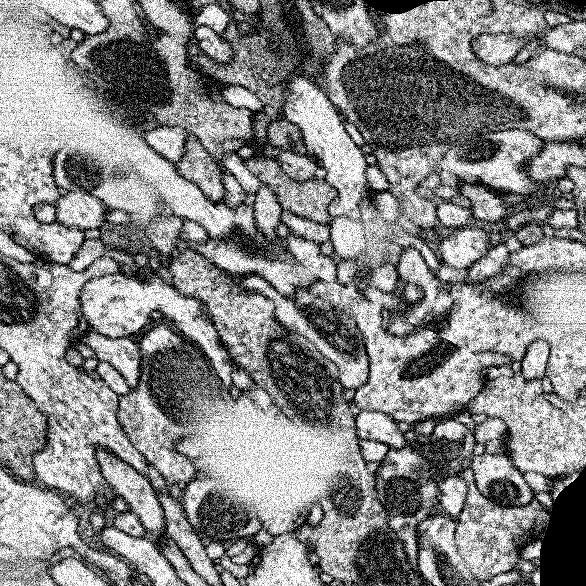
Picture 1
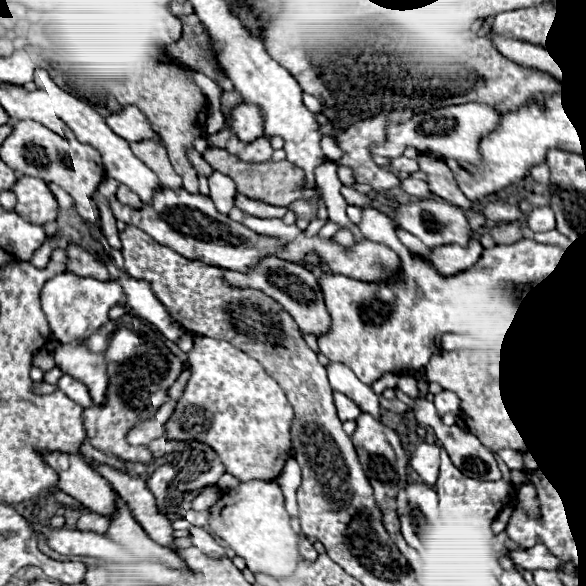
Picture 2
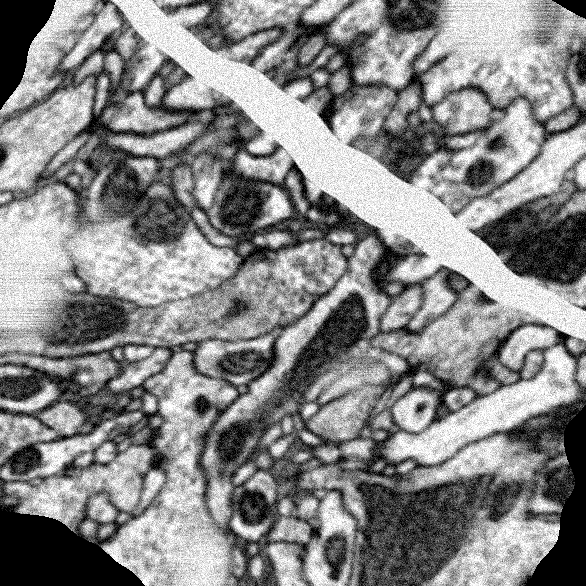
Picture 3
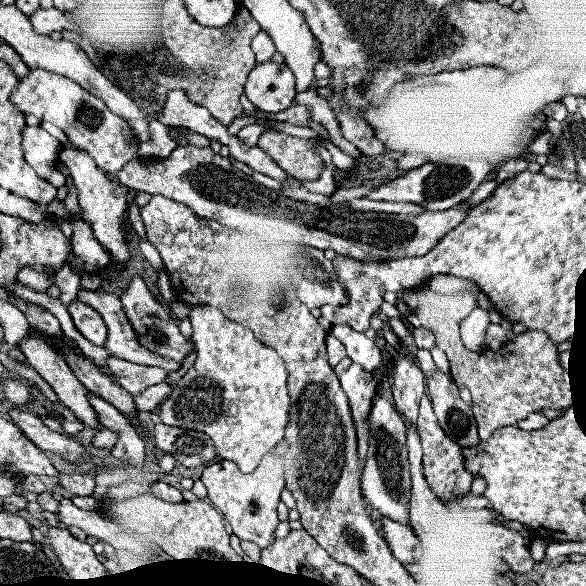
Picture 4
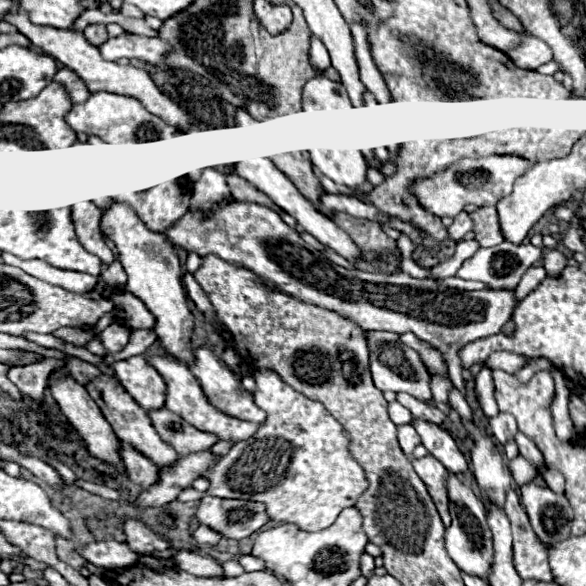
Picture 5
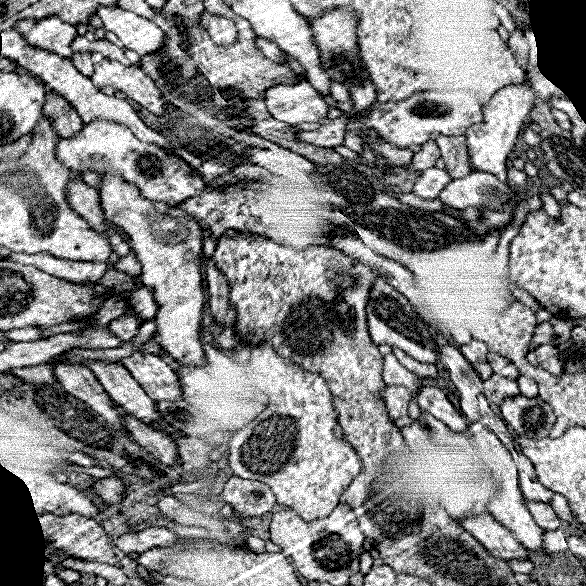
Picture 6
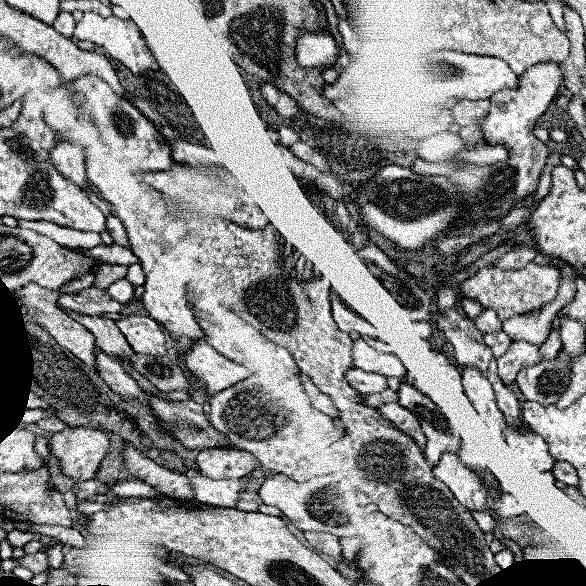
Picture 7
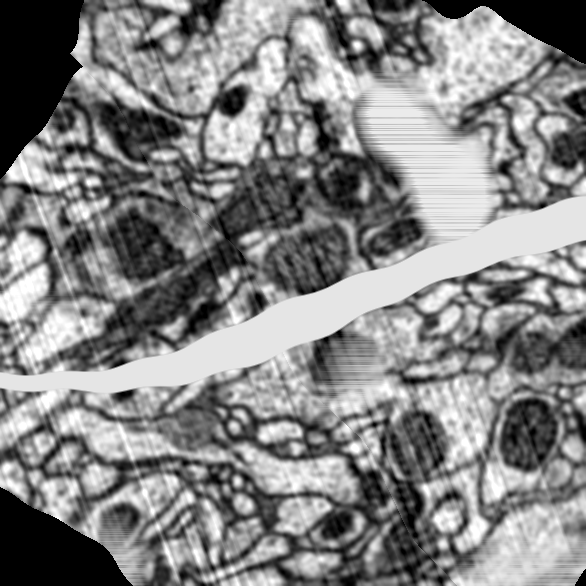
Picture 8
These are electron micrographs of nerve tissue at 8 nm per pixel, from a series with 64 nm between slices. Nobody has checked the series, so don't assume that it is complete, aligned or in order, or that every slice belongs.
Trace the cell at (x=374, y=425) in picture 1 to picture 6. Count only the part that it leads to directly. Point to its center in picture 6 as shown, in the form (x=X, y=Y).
(x=435, y=401)

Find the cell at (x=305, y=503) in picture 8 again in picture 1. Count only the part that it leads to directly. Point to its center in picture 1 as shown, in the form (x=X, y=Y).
(x=113, y=379)

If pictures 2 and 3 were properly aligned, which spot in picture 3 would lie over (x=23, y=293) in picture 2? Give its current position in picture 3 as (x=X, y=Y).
(x=399, y=64)

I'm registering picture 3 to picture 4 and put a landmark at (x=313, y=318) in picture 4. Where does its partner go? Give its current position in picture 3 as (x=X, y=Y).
(x=178, y=342)

